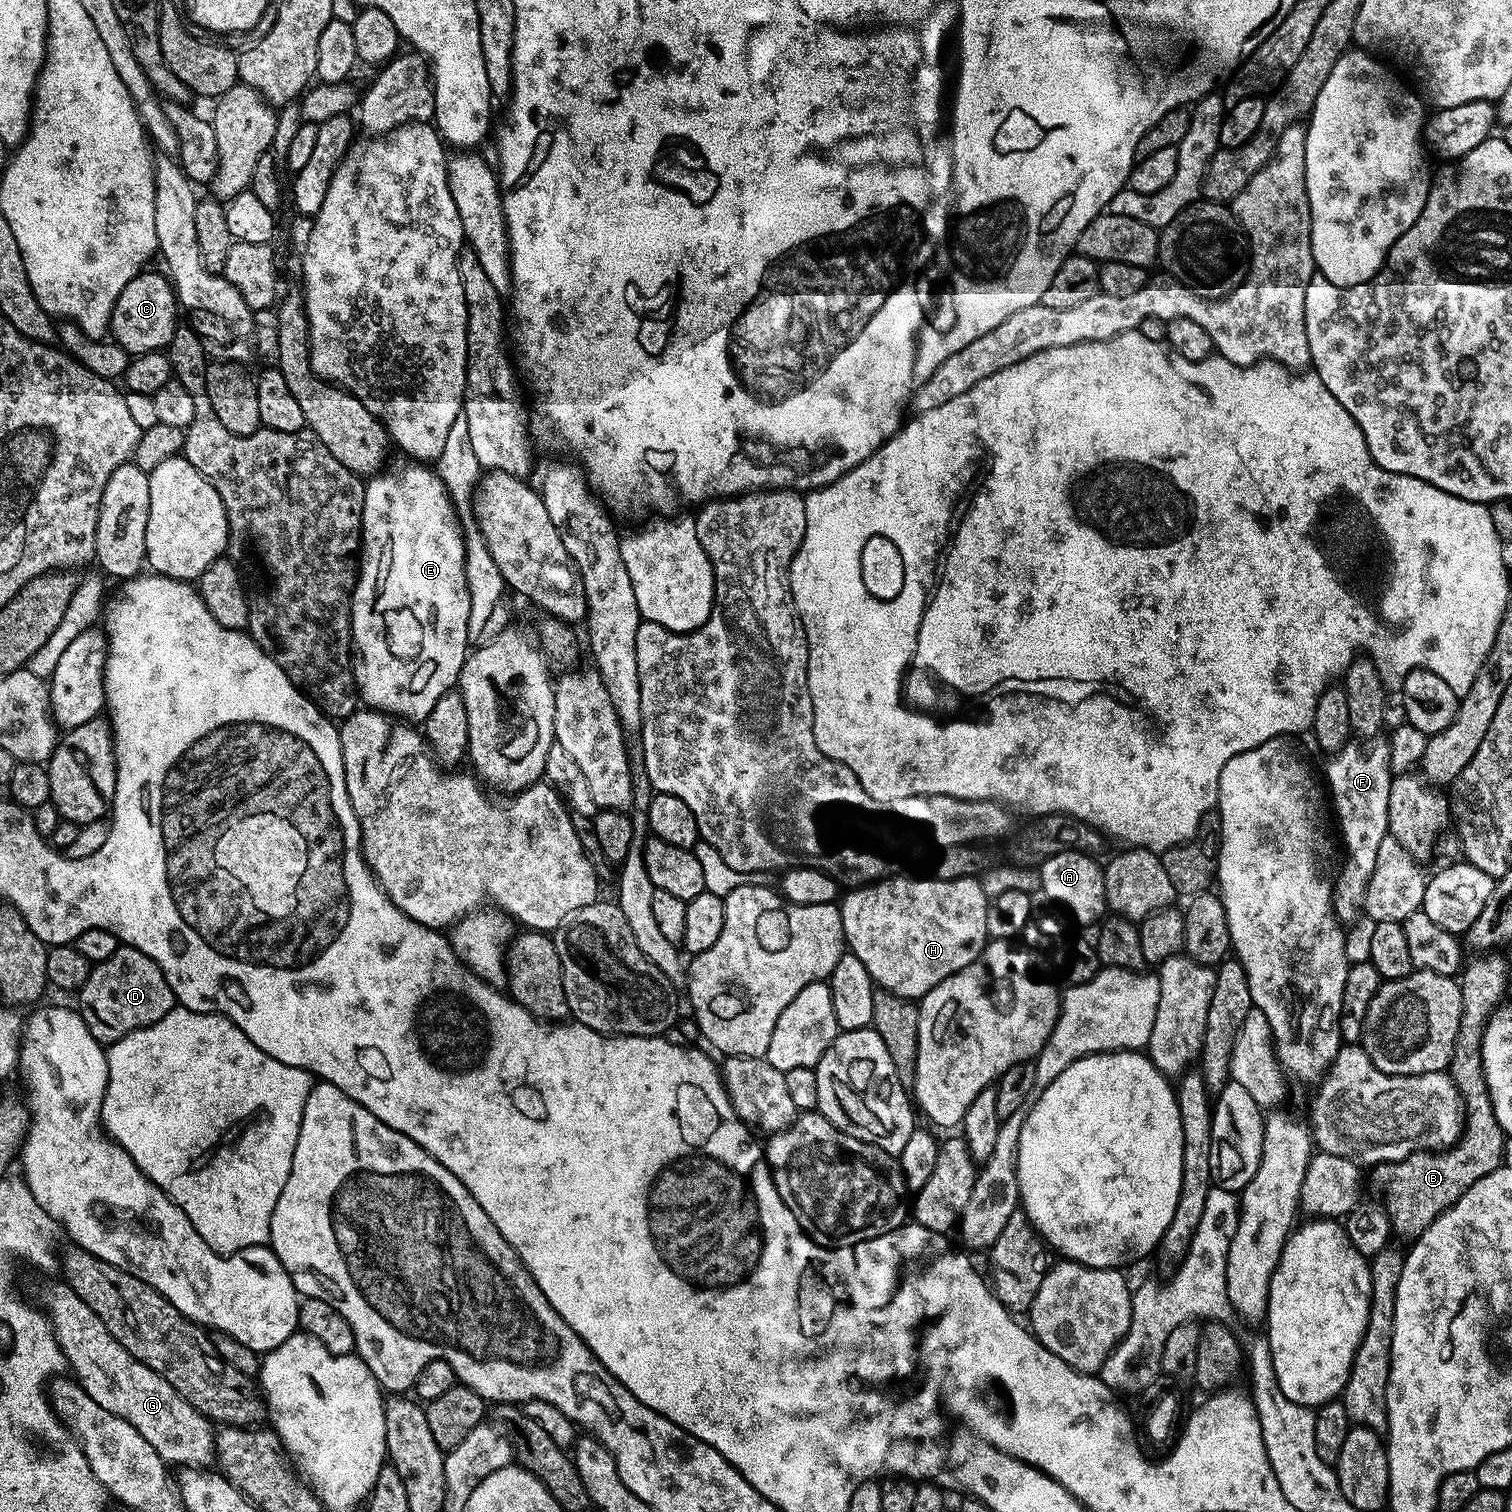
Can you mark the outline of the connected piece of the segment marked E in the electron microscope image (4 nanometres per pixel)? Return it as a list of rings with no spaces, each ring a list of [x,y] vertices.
[[[408,462],[397,472],[381,471],[373,475],[364,486],[364,509],[362,510],[362,551],[358,561],[356,588],[352,592],[352,642],[356,669],[356,691],[359,699],[369,708],[387,712],[393,718],[404,722],[422,722],[434,710],[434,702],[442,694],[453,691],[460,679],[460,671],[470,651],[466,628],[470,615],[470,591],[467,590],[466,566],[464,565],[464,534],[456,516],[447,488],[431,467],[420,462]]]

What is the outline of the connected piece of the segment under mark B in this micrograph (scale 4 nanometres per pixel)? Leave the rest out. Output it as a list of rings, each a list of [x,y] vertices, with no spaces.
[[[1499,951],[1476,954],[1472,961],[1463,965],[1458,976],[1462,994],[1462,1018],[1458,1026],[1458,1038],[1454,1042],[1452,1060],[1446,1069],[1460,1092],[1464,1102],[1464,1131],[1451,1148],[1415,1152],[1405,1160],[1390,1160],[1371,1169],[1372,1184],[1376,1187],[1379,1203],[1383,1204],[1390,1218],[1390,1226],[1397,1237],[1405,1236],[1415,1241],[1438,1217],[1452,1207],[1478,1178],[1486,1178],[1494,1169],[1501,1167],[1504,1159],[1505,1134],[1494,1118],[1494,1106],[1484,1077],[1480,1051],[1488,1019],[1494,1010],[1505,1003],[1504,991],[1508,988],[1508,964]]]

